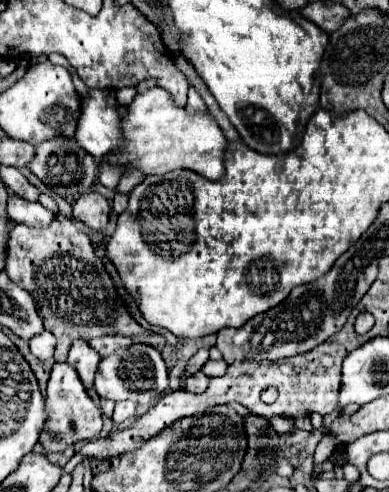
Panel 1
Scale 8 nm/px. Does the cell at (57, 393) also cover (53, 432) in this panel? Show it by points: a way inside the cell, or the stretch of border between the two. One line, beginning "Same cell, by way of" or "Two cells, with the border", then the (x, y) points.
Same cell, by way of (61, 414)

